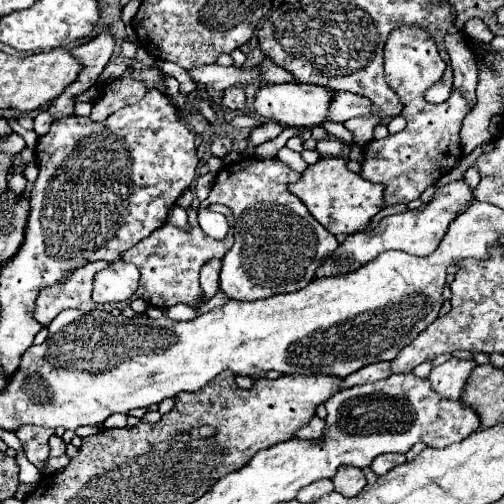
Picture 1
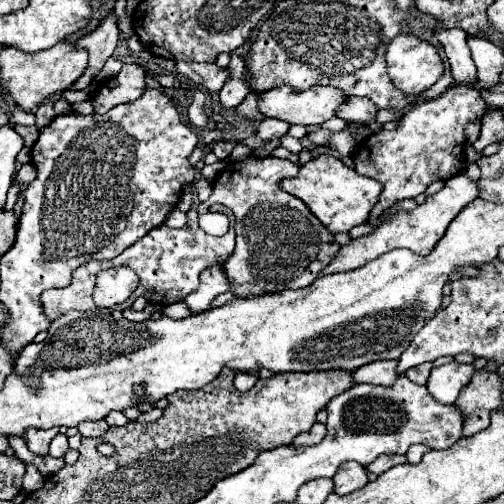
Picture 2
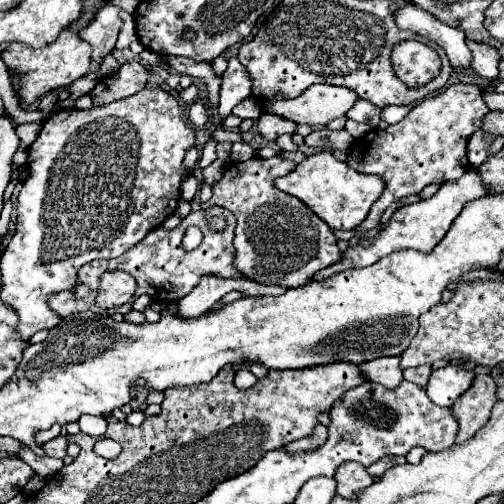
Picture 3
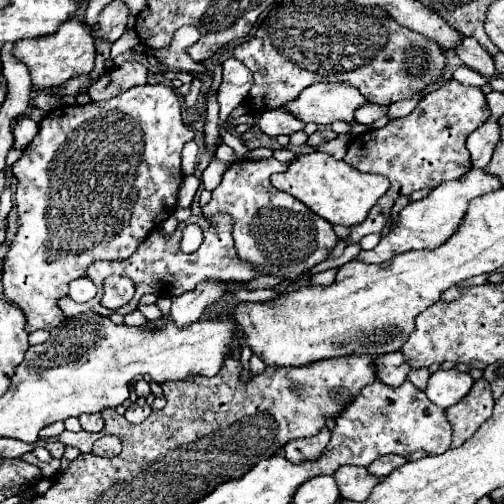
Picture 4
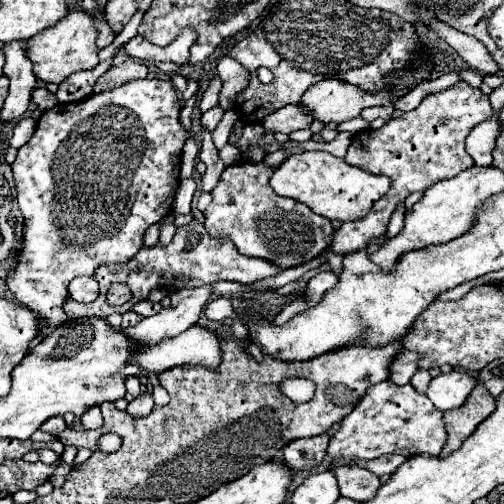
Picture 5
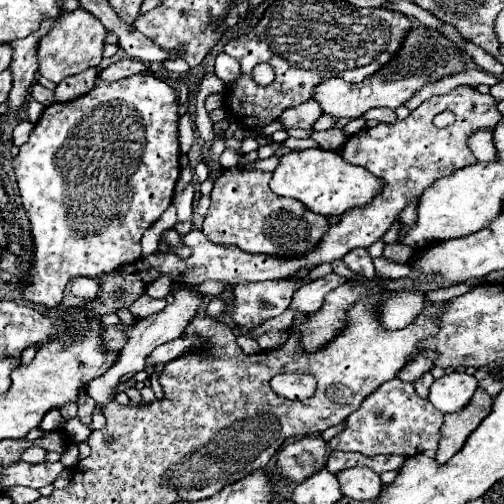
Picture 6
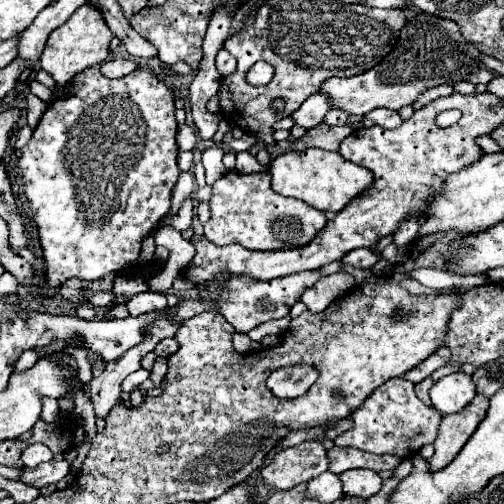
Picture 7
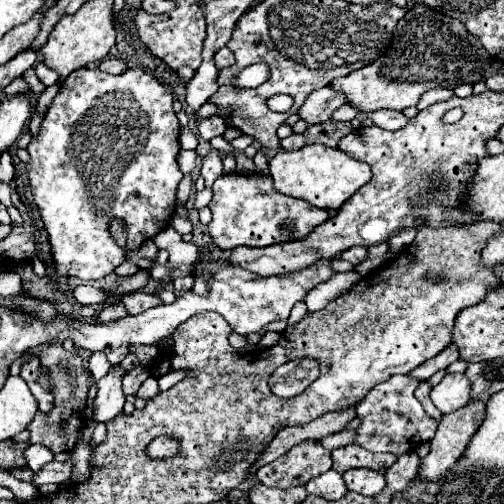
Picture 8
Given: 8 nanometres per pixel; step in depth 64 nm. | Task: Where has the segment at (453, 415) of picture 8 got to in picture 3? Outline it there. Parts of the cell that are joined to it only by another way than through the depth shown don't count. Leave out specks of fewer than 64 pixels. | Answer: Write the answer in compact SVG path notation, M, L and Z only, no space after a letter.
M478 374L472 386L454 402L452 412L460 424L456 442L472 438L490 418L490 410L496 404L496 382L490 374Z

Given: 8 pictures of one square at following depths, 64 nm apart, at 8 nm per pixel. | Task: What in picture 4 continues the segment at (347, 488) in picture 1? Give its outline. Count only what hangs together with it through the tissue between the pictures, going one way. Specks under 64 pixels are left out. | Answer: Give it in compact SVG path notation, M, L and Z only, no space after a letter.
M340 466L334 472L334 478L338 482L340 488L340 496L354 500L354 502L362 502L364 498L368 498L370 490L378 484L380 478L372 476L366 472L366 468L362 466Z

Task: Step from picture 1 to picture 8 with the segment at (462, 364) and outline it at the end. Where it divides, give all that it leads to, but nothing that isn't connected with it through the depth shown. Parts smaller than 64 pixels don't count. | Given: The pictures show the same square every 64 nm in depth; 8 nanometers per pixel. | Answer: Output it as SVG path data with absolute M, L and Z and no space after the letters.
M446 374L440 384L432 388L430 398L442 414L450 414L470 402L470 380L464 374Z

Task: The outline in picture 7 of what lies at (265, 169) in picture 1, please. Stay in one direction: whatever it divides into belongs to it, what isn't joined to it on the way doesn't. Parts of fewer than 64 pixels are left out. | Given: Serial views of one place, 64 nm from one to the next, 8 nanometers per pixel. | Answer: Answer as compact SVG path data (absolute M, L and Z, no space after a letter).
M270 172L224 174L212 186L210 220L204 224L204 236L214 244L240 244L248 250L286 250L302 248L326 226L326 214L310 208L298 198L284 198L270 188Z

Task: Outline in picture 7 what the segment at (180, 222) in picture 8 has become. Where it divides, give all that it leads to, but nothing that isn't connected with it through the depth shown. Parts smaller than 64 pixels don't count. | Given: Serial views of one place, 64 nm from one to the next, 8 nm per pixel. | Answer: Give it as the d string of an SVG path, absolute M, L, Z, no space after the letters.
M188 196L188 198L182 202L178 214L172 218L172 226L174 226L176 230L180 230L180 232L186 230L186 228L190 228L190 224L192 224L192 216L194 216L194 212L192 212L192 196Z

